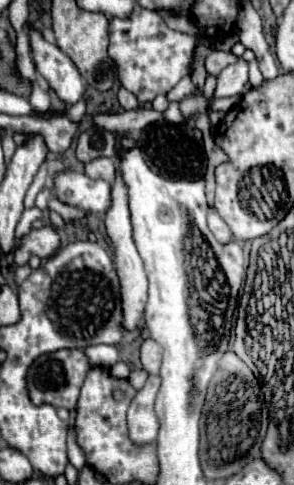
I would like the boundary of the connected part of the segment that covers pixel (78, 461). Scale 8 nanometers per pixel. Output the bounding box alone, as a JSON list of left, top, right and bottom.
[67,429,85,469]

